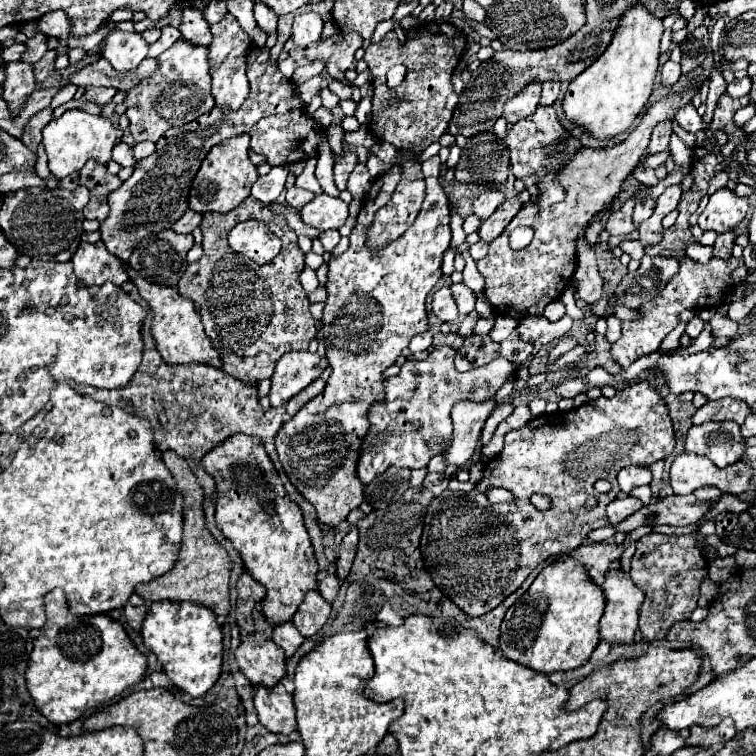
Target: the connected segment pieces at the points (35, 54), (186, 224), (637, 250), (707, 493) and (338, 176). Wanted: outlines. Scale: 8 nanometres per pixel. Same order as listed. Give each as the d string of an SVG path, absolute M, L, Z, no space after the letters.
M37 33L35 37L27 39L27 47L29 47L29 51L21 57L21 61L37 63L37 61L45 55L45 51L49 49L49 47L47 47L47 41L49 41L49 37L47 37L45 33Z
M187 209L185 215L179 221L175 221L175 225L171 229L177 231L177 233L191 233L195 227L201 225L201 219L203 219L203 215L199 215L193 209Z
M623 241L619 247L621 247L625 253L629 253L633 259L637 259L637 261L645 255L645 249L643 249L641 241Z
M701 487L695 491L695 497L699 501L705 501L705 503L715 503L721 499L721 491L719 489L713 489L713 487Z
M345 151L345 155L341 159L335 159L335 185L339 191L343 191L347 187L349 173L353 171L355 165L357 165L357 155L351 151Z

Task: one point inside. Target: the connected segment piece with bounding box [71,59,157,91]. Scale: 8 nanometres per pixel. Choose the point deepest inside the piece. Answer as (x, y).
(99, 73)

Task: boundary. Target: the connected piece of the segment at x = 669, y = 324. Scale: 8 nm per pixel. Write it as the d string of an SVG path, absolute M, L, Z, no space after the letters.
M683 257L679 273L667 283L667 287L657 297L653 297L649 303L645 303L643 307L637 309L639 317L629 323L625 323L625 321L621 323L621 337L619 337L619 341L615 341L611 345L613 359L623 369L627 369L635 359L653 353L659 347L659 343L679 325L679 313L683 309L695 309L695 311L697 309L713 309L713 307L719 309L729 299L729 295L733 291L731 273L739 265L743 265L743 257L741 259L731 257L727 261L713 257L707 265L699 263L695 259Z

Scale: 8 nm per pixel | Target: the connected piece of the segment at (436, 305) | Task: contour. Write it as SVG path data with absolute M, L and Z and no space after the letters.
M441 287L435 291L433 295L433 313L441 319L441 321L457 321L459 317L459 309L457 309L457 303L449 291L449 287Z

